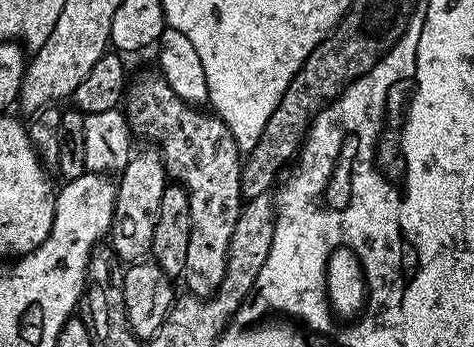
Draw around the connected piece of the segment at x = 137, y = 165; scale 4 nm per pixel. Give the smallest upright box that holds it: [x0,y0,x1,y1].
[109,146,168,262]

